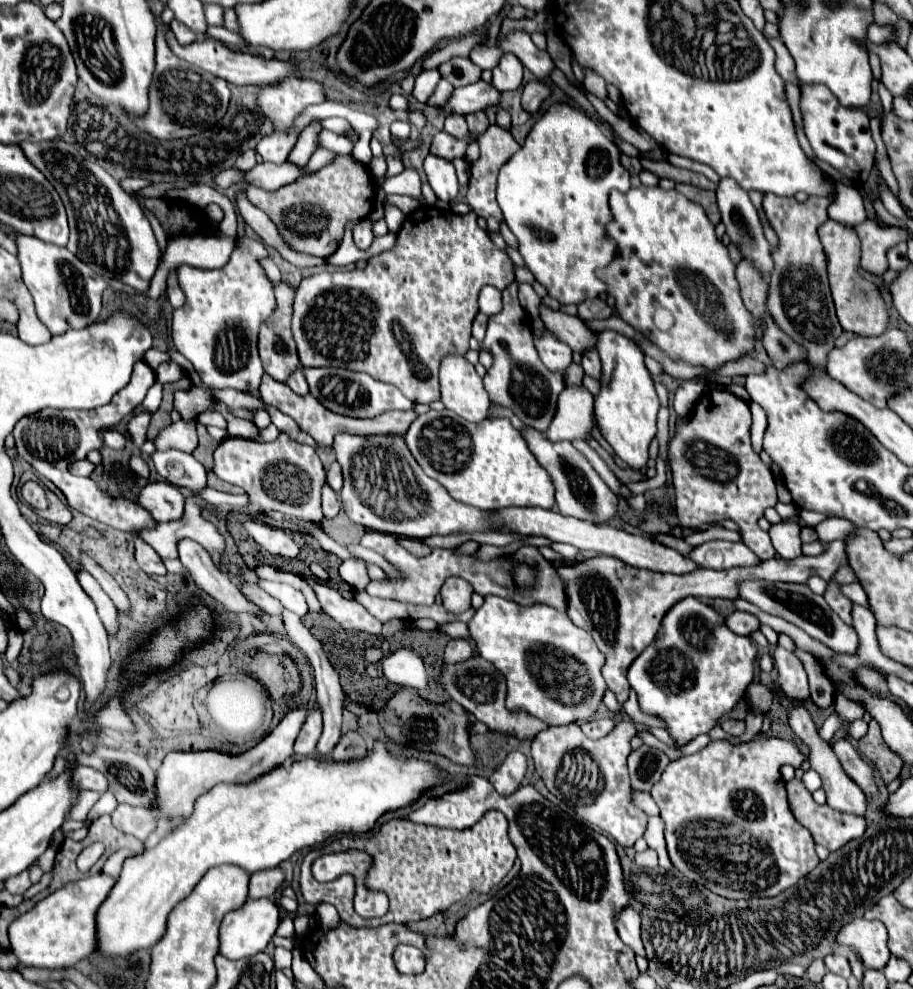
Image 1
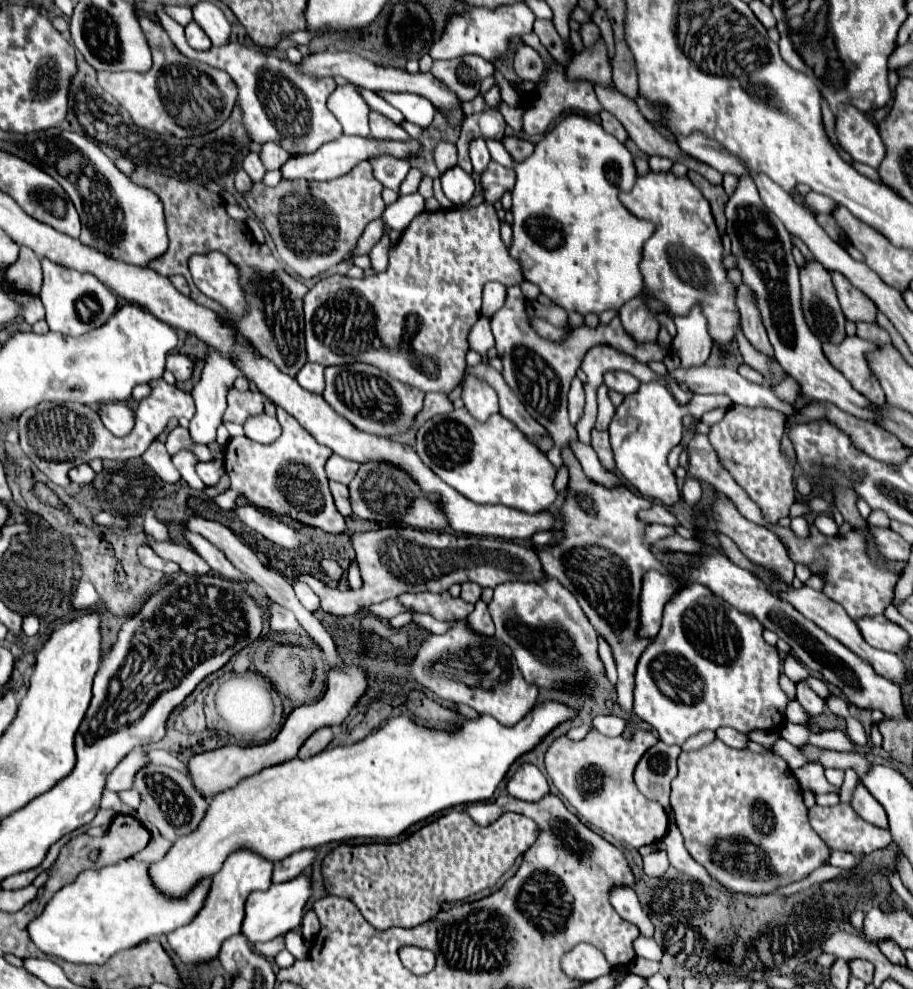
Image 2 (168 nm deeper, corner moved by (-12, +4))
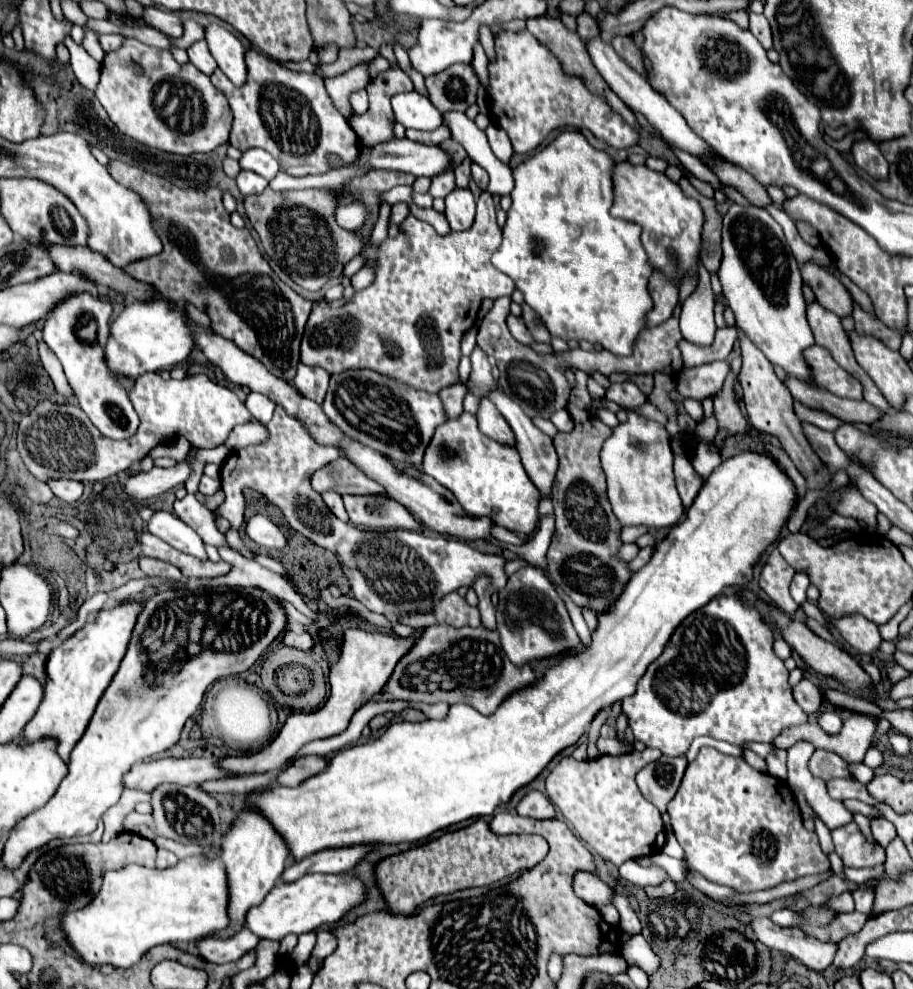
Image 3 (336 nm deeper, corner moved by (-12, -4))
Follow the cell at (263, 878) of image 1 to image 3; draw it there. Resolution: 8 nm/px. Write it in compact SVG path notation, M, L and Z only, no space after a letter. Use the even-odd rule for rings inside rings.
M352 845L340 849L324 849L318 851L282 873L282 881L296 881L308 873L346 873L352 871L366 853L372 851L372 845Z

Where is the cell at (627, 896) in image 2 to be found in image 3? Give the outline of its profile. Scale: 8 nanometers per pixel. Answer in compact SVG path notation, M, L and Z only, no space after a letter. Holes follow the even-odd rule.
M576 871L574 873L574 893L586 903L590 903L592 907L602 907L610 903L612 887L588 871Z

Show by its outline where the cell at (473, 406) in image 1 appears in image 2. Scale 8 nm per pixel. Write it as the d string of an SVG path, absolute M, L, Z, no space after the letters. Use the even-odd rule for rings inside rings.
M466 375L462 381L462 401L464 407L476 421L486 421L498 411L496 391L476 375Z

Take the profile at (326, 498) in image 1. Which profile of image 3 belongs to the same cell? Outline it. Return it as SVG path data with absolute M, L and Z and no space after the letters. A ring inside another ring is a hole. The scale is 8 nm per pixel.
M328 491L328 493L322 493L322 499L326 503L326 507L340 519L340 521L348 521L348 515L346 515L346 509L344 509L344 503L342 503L342 497L334 491Z

